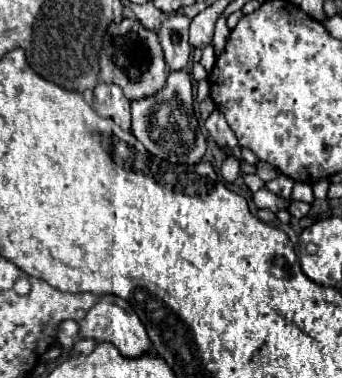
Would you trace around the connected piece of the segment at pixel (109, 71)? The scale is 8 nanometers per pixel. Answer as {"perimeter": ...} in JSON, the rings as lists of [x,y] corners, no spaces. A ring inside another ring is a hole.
{"perimeter":[[[123,17],[119,23],[111,23],[103,37],[99,53],[99,81],[117,83],[129,101],[149,97],[163,89],[169,69],[163,61],[159,39],[153,31],[145,29],[137,19]]]}

